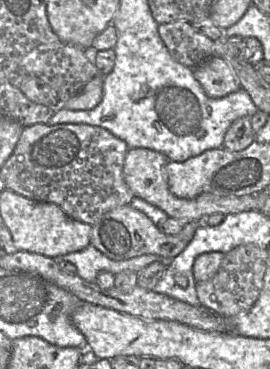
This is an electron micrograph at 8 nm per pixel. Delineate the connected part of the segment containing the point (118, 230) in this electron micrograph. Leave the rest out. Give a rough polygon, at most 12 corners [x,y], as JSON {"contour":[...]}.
{"contour":[[130,205],[92,225],[91,243],[112,260],[173,259],[205,220],[162,233]]}

